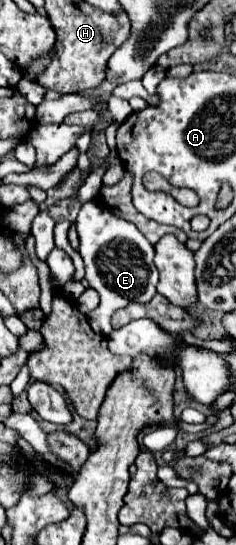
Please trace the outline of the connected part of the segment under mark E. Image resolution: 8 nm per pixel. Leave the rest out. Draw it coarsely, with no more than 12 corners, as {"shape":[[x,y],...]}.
{"shape":[[104,205],[76,217],[86,281],[100,295],[88,319],[156,295],[154,247]]}

